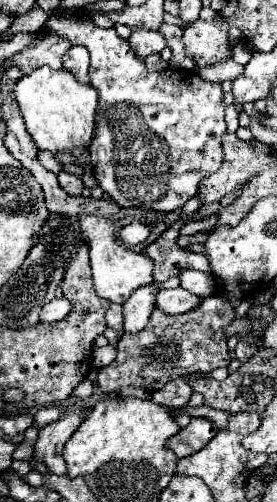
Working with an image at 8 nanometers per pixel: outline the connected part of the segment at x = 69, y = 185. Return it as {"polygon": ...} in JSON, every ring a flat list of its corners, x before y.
{"polygon":[[62,171,62,173,58,173,58,183,60,183,60,187,62,187,68,195,72,195,72,197,80,197,80,195,82,195,84,185,82,185,82,179,76,177,76,175,70,175,70,173]]}

